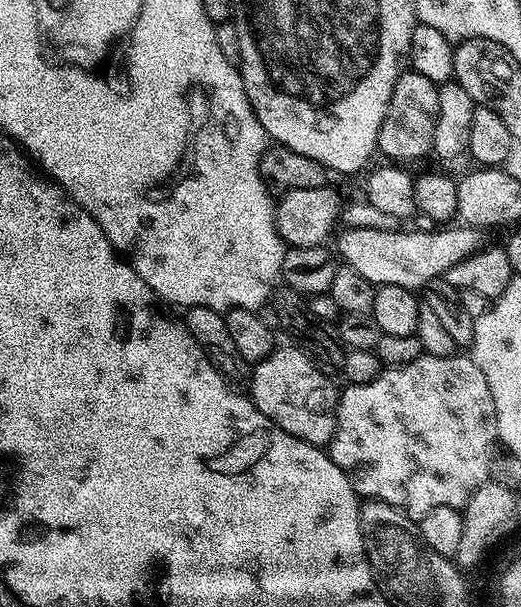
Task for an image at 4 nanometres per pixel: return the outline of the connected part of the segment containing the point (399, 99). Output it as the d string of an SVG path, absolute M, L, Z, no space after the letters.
M413 70L399 72L396 86L392 86L392 98L384 114L384 122L380 126L377 151L383 152L385 159L390 162L418 160L426 155L429 157L434 150L432 137L436 135L436 114L439 110L437 84Z

